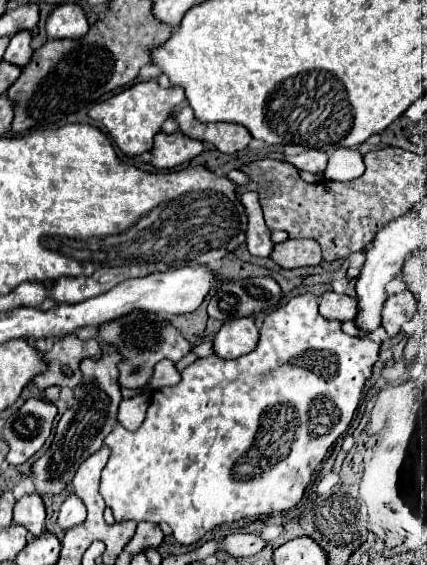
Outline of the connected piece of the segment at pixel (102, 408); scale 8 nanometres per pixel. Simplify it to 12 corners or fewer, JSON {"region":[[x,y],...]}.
{"region":[[117,347],[81,361],[83,381],[31,469],[61,493],[99,451],[123,399]]}

